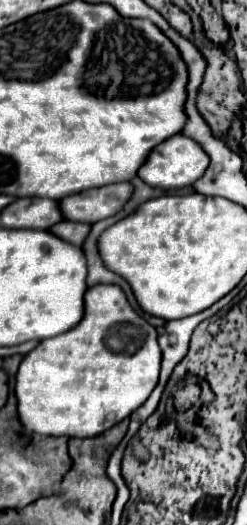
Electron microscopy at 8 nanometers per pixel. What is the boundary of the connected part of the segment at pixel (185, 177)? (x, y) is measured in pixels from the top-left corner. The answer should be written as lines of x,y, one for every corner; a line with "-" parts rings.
174,134
168,140
160,142
148,154
146,162
138,170
138,178
154,188
164,188
164,190
184,188
184,186
194,184
204,174
206,168
208,168
208,156
202,150
202,146
198,142
194,142
192,138
186,138
184,134

